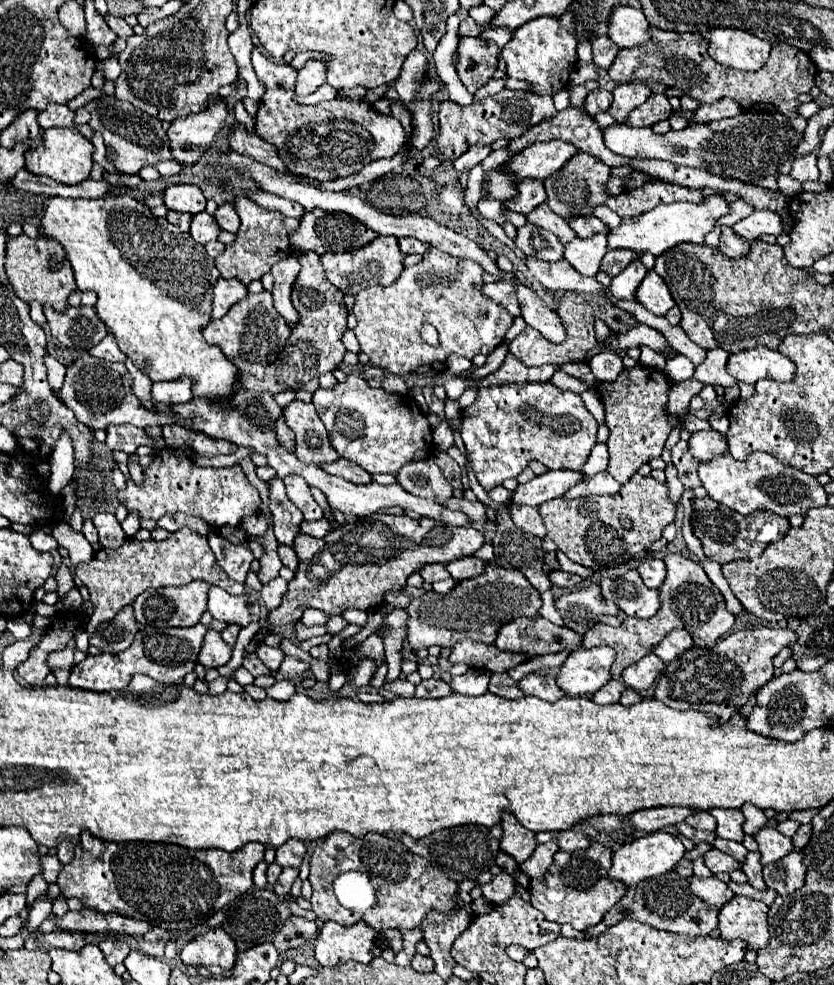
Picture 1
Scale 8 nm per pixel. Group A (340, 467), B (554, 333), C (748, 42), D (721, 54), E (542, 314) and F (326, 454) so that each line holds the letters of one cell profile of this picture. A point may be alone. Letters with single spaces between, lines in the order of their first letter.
A
B E
C D
F

